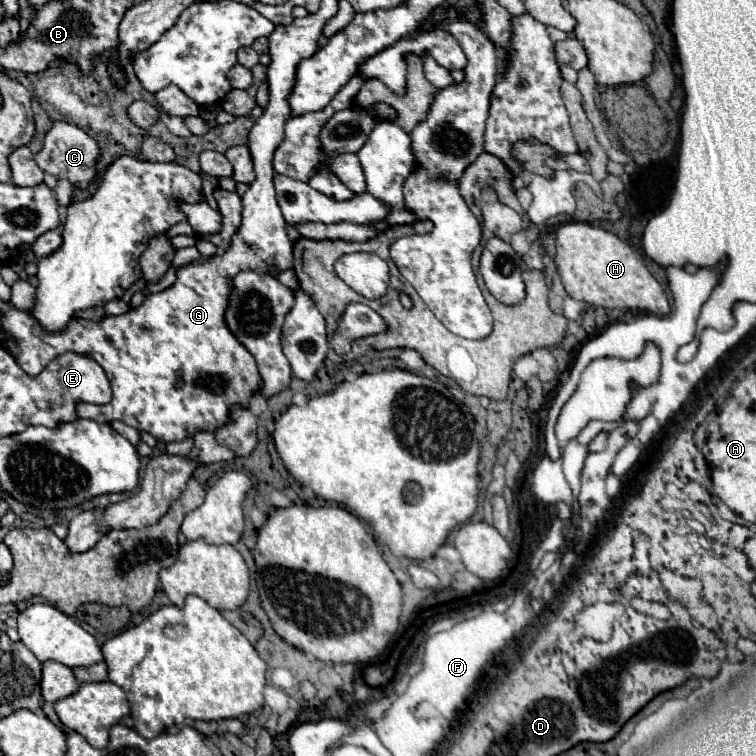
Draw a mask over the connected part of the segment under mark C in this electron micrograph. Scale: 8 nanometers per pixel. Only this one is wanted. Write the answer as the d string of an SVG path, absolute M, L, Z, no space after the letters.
M55 122L45 136L41 152L35 156L35 162L43 172L53 174L57 180L67 178L73 184L73 188L79 190L87 190L93 184L99 160L101 160L101 148L97 140L69 122Z

